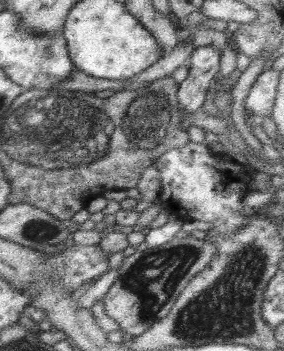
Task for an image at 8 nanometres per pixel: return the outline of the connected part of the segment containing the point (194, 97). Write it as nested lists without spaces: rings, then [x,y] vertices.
[[[194,46],[189,58],[189,73],[178,86],[179,108],[188,114],[201,109],[212,78],[219,74],[220,52],[212,46]]]

